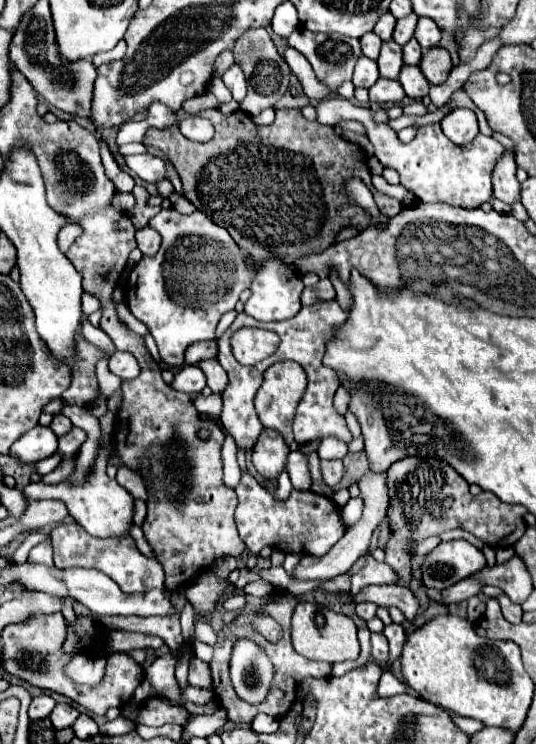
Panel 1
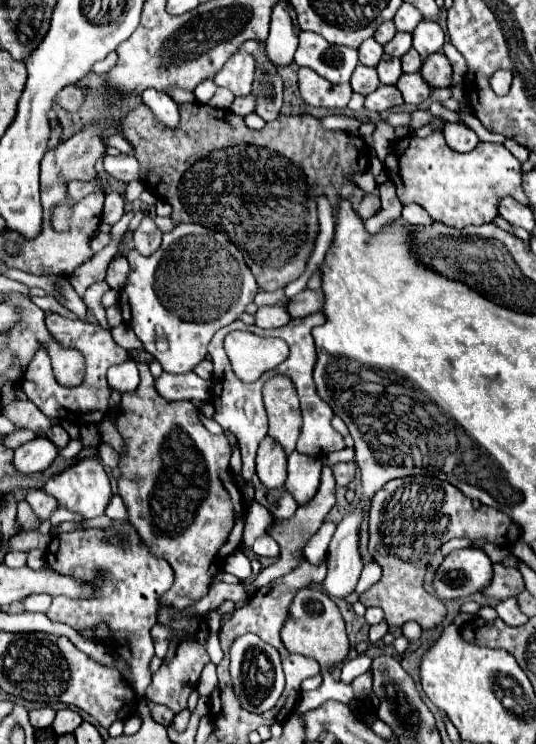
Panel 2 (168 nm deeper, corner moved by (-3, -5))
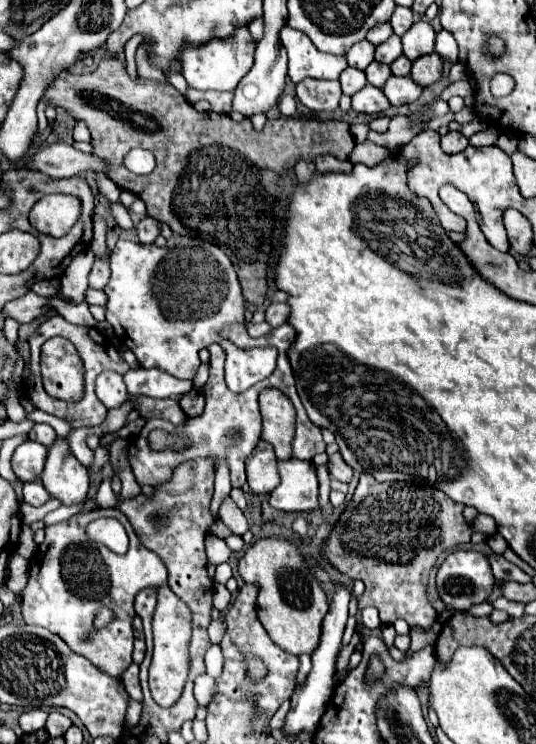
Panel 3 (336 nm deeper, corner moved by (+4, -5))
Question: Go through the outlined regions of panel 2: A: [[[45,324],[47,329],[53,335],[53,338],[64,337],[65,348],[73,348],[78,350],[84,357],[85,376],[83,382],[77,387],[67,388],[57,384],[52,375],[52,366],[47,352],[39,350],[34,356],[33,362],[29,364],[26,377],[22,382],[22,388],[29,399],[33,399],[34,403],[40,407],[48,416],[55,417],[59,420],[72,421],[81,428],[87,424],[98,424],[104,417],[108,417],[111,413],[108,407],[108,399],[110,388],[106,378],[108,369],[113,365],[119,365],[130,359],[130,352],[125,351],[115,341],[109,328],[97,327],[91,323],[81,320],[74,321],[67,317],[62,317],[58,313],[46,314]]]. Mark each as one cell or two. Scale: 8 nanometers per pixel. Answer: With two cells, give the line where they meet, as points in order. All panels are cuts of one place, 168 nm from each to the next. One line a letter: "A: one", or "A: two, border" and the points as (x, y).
A: one

